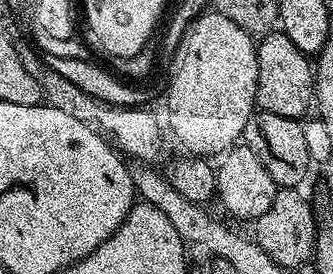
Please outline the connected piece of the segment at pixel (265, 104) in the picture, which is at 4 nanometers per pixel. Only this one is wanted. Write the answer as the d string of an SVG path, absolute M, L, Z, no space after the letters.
M280 31L266 34L257 42L258 82L256 105L261 112L302 119L311 112L314 95L314 70L311 58Z

